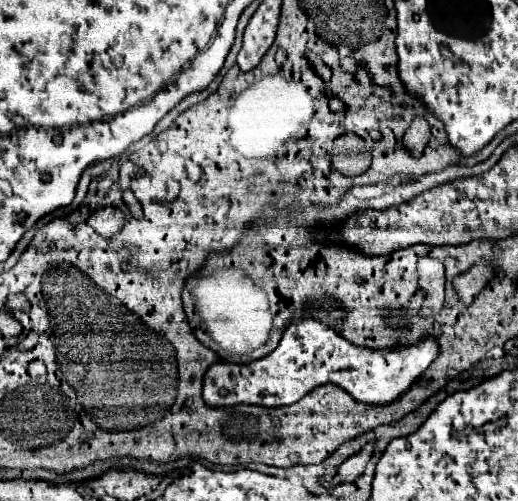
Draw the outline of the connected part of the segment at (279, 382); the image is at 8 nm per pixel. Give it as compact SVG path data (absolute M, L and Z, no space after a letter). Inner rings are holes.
M304 318L292 322L276 350L262 360L254 360L250 364L214 362L204 374L202 398L208 406L232 406L242 402L276 408L298 402L316 386L336 384L348 390L348 394L358 402L388 404L400 398L436 356L438 342L434 338L424 338L416 346L396 350L368 350L350 344L320 320Z

